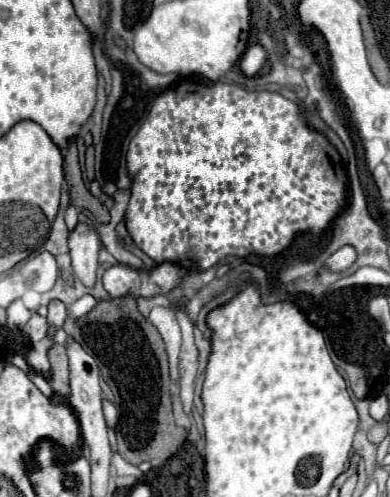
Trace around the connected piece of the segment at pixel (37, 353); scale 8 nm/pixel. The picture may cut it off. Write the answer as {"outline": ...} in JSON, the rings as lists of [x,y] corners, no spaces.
{"outline":[[[41,340],[39,344],[33,346],[33,350],[31,350],[29,356],[27,356],[29,366],[31,366],[37,374],[47,374],[47,372],[51,370],[51,366],[49,366],[49,362],[47,362],[47,356],[45,356],[51,344],[53,344],[51,340]]]}

